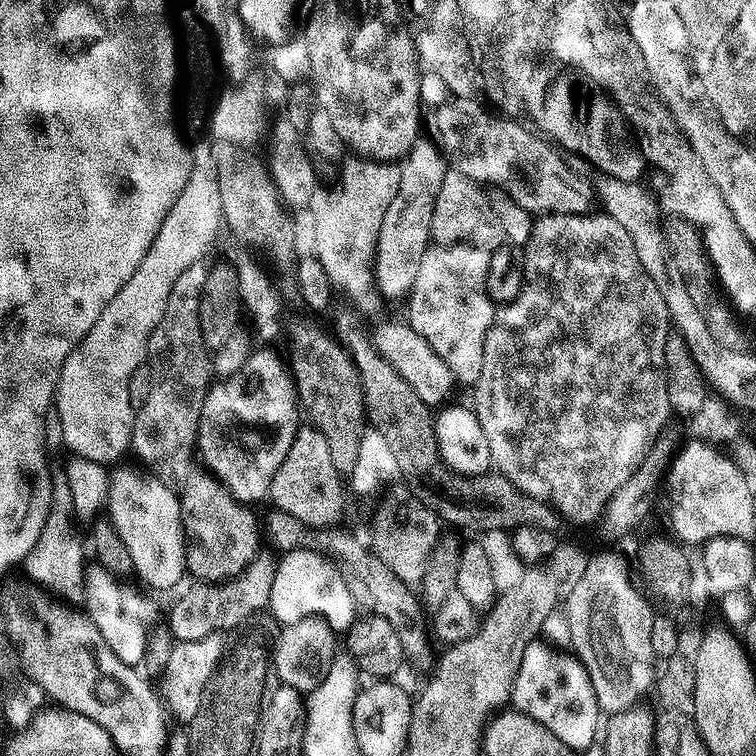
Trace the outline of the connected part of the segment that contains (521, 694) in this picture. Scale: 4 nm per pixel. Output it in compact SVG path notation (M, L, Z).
M537 638L530 646L526 646L526 654L522 654L522 666L518 666L518 674L514 678L510 704L515 711L534 718L534 722L542 722L542 726L566 742L566 746L583 750L597 743L602 713L586 670L575 655L543 639Z

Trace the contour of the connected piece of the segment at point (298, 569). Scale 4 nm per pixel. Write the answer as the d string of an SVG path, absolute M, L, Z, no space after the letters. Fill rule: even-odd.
M302 548L285 551L279 557L274 586L270 586L268 608L271 619L277 625L287 626L299 624L309 618L319 618L331 625L333 631L338 634L347 633L358 616L354 598L337 565L327 555Z

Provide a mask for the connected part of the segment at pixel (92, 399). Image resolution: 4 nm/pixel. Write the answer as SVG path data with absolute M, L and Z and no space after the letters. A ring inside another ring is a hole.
M193 167L186 186L182 186L182 194L178 194L178 202L170 206L170 214L166 214L162 226L158 226L158 234L154 234L154 242L150 242L146 258L142 258L138 270L130 274L130 282L126 282L126 286L122 286L122 290L118 290L114 298L110 298L106 310L98 314L98 322L90 326L86 338L82 338L82 342L62 366L60 381L56 383L54 416L56 412L57 418L60 419L60 436L72 456L81 456L105 466L112 466L124 451L129 451L134 417L134 409L128 401L130 389L127 383L130 374L145 363L148 339L166 310L166 298L170 298L174 282L178 282L178 278L182 278L182 274L186 274L190 266L205 259L204 251L215 242L219 232L222 232L222 206L213 169Z

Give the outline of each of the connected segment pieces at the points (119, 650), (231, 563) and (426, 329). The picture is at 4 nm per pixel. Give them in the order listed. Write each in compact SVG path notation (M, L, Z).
M89 563L83 571L84 588L82 608L98 628L98 634L106 640L106 646L114 650L122 662L133 666L144 663L144 651L148 642L149 625L144 625L144 600L136 592L127 592L116 582L117 577L107 572L102 565Z
M201 470L202 472L193 471L187 478L185 478L182 487L179 489L178 495L180 497L180 521L184 527L184 567L186 569L187 575L189 577L195 578L200 582L223 582L228 579L238 576L241 572L244 571L246 565L248 565L253 557L258 554L258 549L261 547L260 544L260 534L262 538L262 532L256 529L256 516L251 512L253 510L247 503L240 503L235 498L232 497L231 493L228 492L228 489L221 484L220 480L217 479L215 475L209 474L207 471Z
M429 247L416 267L412 290L406 297L407 323L452 371L453 381L475 384L482 370L482 346L494 319L494 304L482 289L489 253L483 248Z

